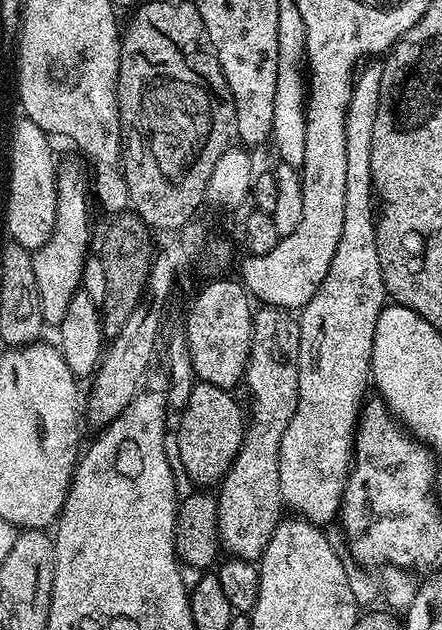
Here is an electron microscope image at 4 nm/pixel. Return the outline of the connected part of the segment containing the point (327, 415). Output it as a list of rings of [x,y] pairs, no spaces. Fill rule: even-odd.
[[[371,59],[358,70],[351,86],[351,98],[347,108],[345,119],[345,153],[346,156],[346,180],[345,180],[345,211],[344,222],[341,228],[341,237],[337,242],[336,251],[332,262],[329,263],[329,271],[325,279],[317,287],[316,293],[303,306],[298,314],[299,334],[301,335],[301,347],[299,348],[299,398],[297,399],[297,411],[293,411],[293,419],[289,419],[289,427],[285,427],[285,435],[281,439],[281,451],[279,452],[279,482],[281,483],[281,495],[283,504],[292,514],[298,515],[304,521],[312,521],[314,525],[327,527],[334,522],[339,515],[339,504],[343,498],[343,488],[347,482],[347,472],[351,470],[351,458],[355,448],[355,431],[359,423],[361,406],[365,400],[367,385],[369,389],[369,374],[371,372],[371,352],[373,351],[373,331],[377,327],[377,315],[381,315],[383,306],[388,300],[387,288],[383,286],[381,275],[381,259],[377,259],[377,235],[375,223],[377,217],[377,198],[373,192],[373,171],[371,170],[371,156],[373,155],[373,123],[377,123],[377,107],[379,106],[379,92],[381,91],[381,79],[383,78],[383,61]]]

